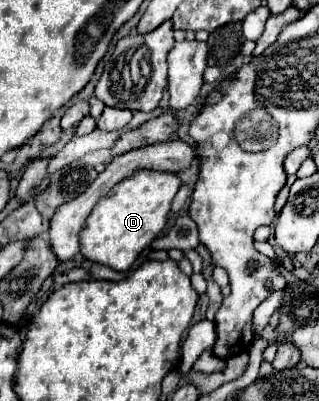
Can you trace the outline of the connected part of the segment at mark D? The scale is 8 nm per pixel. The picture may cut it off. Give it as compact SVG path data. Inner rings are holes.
M150 169L136 171L134 175L122 179L104 199L100 199L100 203L90 213L82 231L80 253L94 263L102 263L116 271L126 271L164 229L172 199L180 185L182 181L176 173Z

